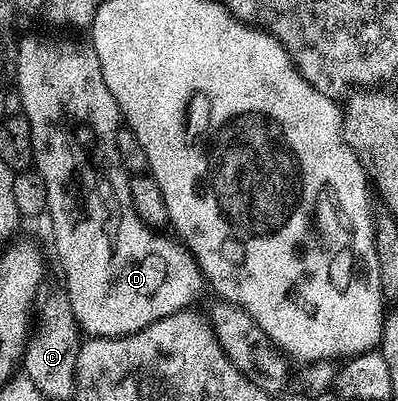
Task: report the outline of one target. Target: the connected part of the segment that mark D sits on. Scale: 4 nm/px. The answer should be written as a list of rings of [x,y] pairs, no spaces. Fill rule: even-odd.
[[[49,35],[23,36],[22,39],[19,40],[17,43],[17,95],[19,98],[21,98],[22,108],[20,107],[20,110],[23,112],[27,121],[30,122],[31,139],[33,141],[33,162],[35,164],[35,170],[42,175],[43,181],[46,182],[46,205],[48,207],[47,218],[49,217],[49,223],[51,226],[53,226],[53,247],[55,250],[57,250],[57,263],[59,266],[61,266],[62,277],[65,278],[63,290],[65,294],[69,297],[71,313],[75,317],[78,328],[80,328],[80,330],[84,332],[86,336],[95,339],[118,339],[119,337],[123,337],[124,335],[134,335],[135,333],[139,333],[139,329],[147,329],[147,325],[151,325],[155,321],[159,321],[160,319],[162,319],[163,317],[167,317],[171,313],[179,313],[180,311],[192,308],[194,306],[193,302],[195,302],[196,299],[200,297],[201,290],[206,290],[206,277],[201,271],[201,264],[195,261],[195,257],[192,253],[190,253],[188,247],[186,247],[184,243],[178,241],[176,238],[170,237],[170,239],[168,239],[167,236],[161,235],[165,233],[162,233],[160,230],[147,226],[147,224],[145,224],[145,222],[142,221],[140,217],[138,217],[135,213],[135,209],[133,208],[133,202],[131,201],[131,189],[129,188],[130,173],[125,171],[124,166],[121,163],[119,149],[117,148],[117,133],[123,123],[123,120],[121,118],[121,111],[117,107],[115,97],[111,97],[111,89],[107,89],[107,81],[103,81],[103,69],[99,65],[99,57],[97,56],[97,51],[88,42],[76,43],[76,41],[73,39],[52,39],[52,37]]]

